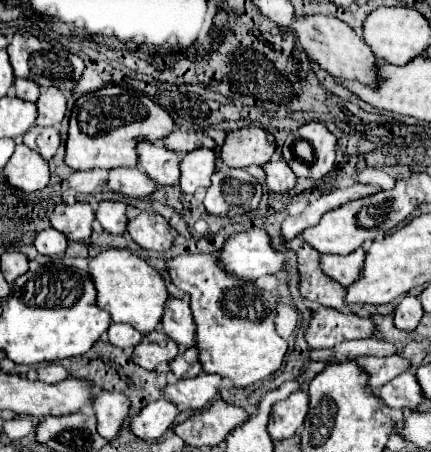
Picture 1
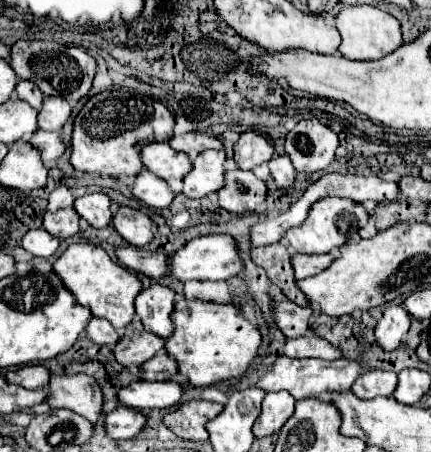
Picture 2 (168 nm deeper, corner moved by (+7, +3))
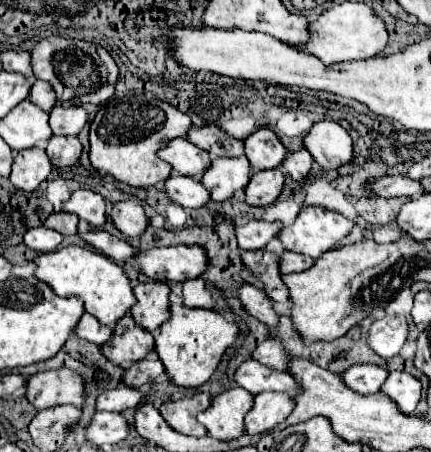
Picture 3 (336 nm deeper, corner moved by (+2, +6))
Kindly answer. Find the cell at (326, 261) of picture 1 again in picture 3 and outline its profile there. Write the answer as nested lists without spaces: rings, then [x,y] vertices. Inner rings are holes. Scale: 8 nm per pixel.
[[[282,252],[280,256],[280,270],[282,274],[290,274],[290,272],[302,272],[306,268],[310,268],[314,264],[314,260],[310,256],[304,254],[296,254],[296,252]]]

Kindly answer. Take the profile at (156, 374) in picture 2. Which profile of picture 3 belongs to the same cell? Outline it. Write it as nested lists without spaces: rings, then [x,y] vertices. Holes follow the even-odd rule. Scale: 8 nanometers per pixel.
[[[140,360],[140,362],[134,362],[128,370],[124,370],[122,384],[132,388],[152,384],[154,378],[160,376],[162,372],[164,372],[164,366],[160,360]]]

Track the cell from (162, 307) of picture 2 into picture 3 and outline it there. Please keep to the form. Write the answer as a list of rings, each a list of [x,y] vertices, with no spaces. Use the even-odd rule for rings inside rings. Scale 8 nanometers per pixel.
[[[144,282],[136,284],[134,288],[136,304],[130,308],[130,316],[138,326],[148,332],[156,332],[162,322],[168,320],[168,294],[170,288],[166,282]]]

